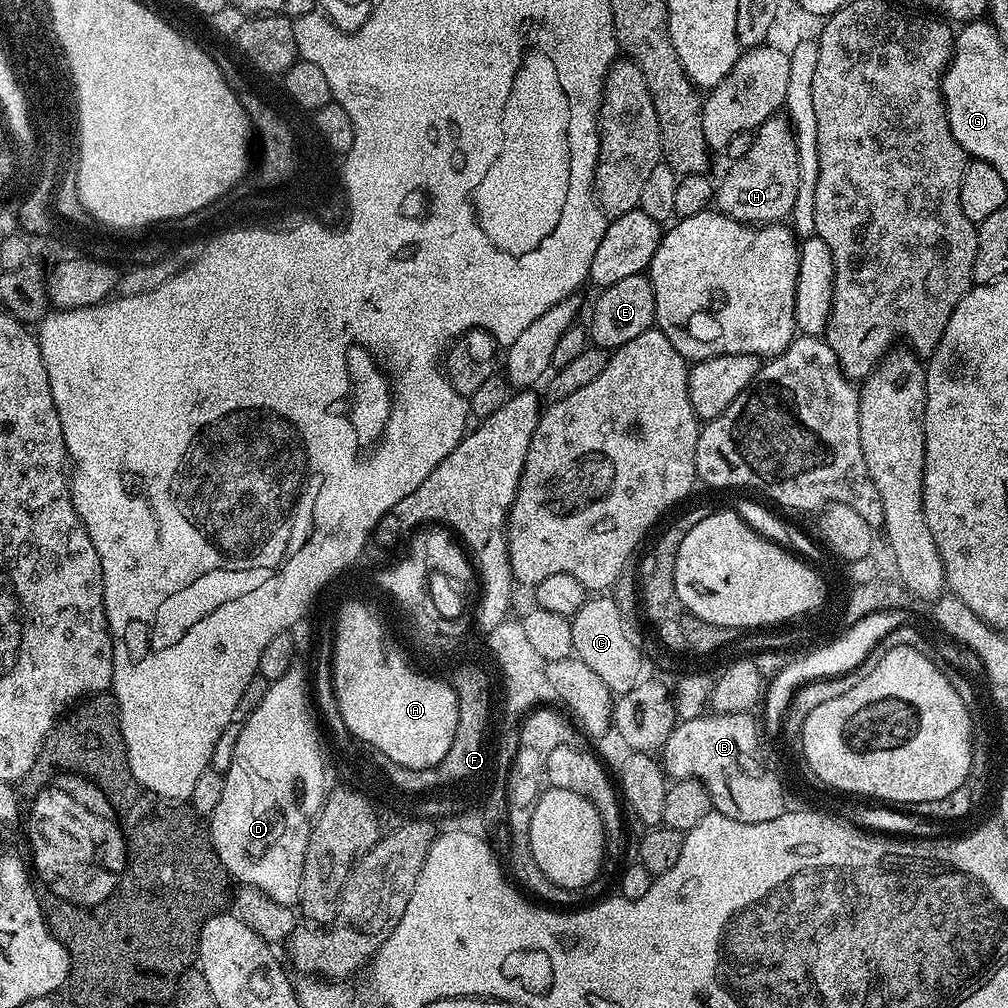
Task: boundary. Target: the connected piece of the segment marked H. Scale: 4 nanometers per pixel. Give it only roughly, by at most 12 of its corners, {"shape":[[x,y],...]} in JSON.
{"shape":[[787,115],[762,122],[714,188],[744,224],[779,224],[798,198]]}

